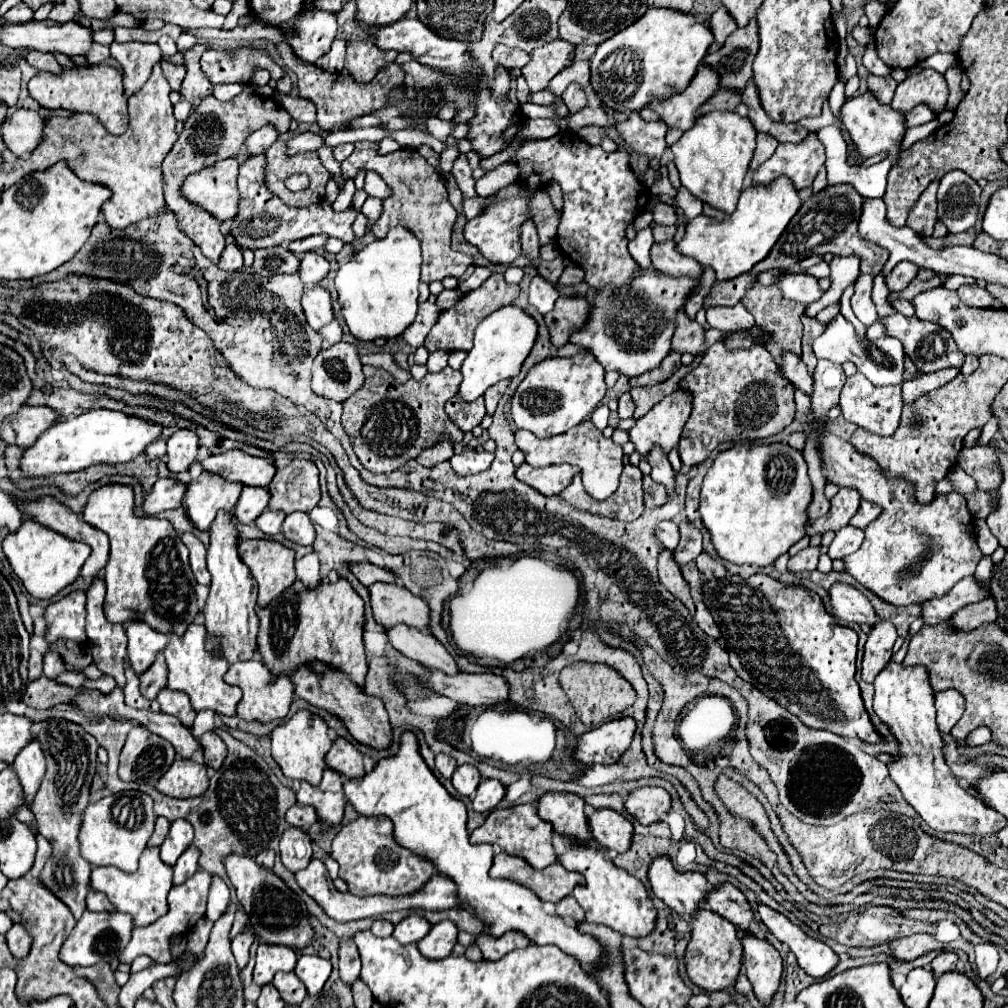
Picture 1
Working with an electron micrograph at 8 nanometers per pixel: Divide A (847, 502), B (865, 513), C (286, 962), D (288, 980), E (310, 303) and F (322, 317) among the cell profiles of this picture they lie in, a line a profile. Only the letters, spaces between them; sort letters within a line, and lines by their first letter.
A
B
C
D
E F

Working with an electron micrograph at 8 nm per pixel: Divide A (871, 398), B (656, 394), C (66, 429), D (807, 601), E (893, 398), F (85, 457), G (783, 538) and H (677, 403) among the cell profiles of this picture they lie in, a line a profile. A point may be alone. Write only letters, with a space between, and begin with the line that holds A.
A E
B
C F
D
G
H

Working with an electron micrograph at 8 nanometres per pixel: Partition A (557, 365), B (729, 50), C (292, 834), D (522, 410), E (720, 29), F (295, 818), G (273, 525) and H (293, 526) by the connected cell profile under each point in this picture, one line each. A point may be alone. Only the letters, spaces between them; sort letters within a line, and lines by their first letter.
A D
B
C
E
F
G
H

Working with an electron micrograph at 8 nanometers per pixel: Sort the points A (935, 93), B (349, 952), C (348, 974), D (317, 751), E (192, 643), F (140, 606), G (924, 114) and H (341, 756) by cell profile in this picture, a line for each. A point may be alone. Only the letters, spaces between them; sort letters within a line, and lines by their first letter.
A
B C
D
E
F
G
H

